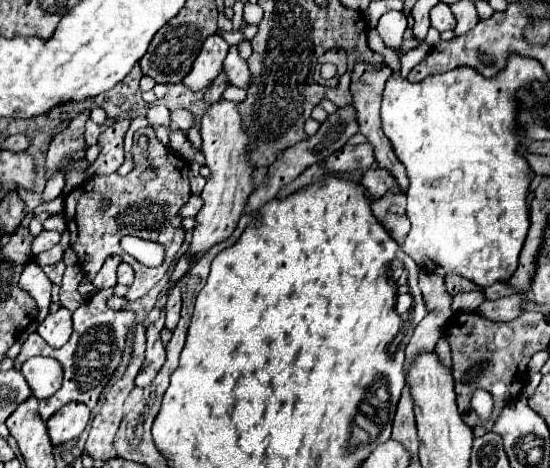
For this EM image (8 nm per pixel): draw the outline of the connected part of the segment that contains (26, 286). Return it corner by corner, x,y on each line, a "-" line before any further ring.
30,261
30,263
26,263
26,267
22,269
20,287
22,287
24,291
32,291
32,297
36,299
36,303
38,303
38,307
40,307
38,321
42,321
42,319
48,315
48,311
50,311
52,281
44,275
44,271
38,267
38,263

